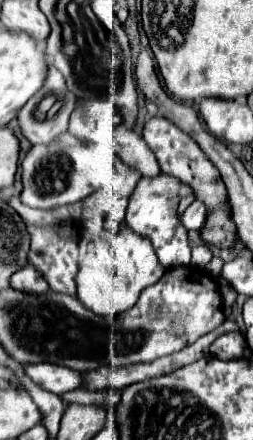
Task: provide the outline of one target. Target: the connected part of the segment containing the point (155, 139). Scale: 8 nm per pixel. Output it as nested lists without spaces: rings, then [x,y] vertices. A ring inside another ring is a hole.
[[[160,114],[146,120],[142,136],[144,136],[146,144],[152,148],[152,152],[156,154],[160,170],[164,174],[172,174],[172,176],[180,178],[182,182],[190,184],[192,190],[196,192],[196,198],[206,204],[208,218],[206,218],[206,224],[204,224],[204,230],[202,230],[204,242],[210,244],[210,246],[218,246],[218,248],[232,248],[234,240],[236,240],[236,226],[234,226],[234,222],[232,222],[232,218],[228,214],[230,204],[228,204],[226,186],[222,182],[220,172],[206,158],[206,154],[200,150],[200,146],[186,132],[182,132],[178,126],[174,126],[172,122],[162,118]]]

